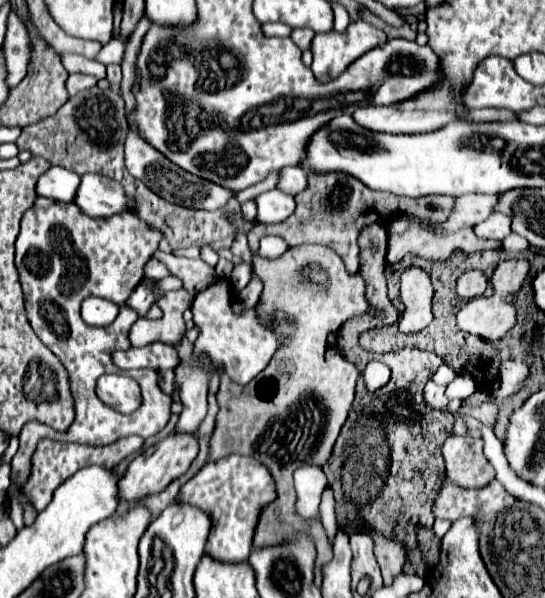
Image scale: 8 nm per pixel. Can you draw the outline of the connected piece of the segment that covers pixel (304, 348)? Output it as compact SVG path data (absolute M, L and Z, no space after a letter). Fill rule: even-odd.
M308 246L288 248L288 250L286 250L280 258L276 258L276 260L266 260L266 258L258 256L258 250L256 250L256 256L254 256L254 272L256 272L256 274L260 276L260 280L264 282L264 292L262 292L262 296L260 296L260 298L262 298L260 302L264 302L264 308L270 310L270 312L272 312L272 308L274 308L274 310L284 310L284 312L288 312L288 314L294 314L294 316L296 316L296 328L294 328L294 334L292 334L292 342L290 342L286 348L280 348L280 350L276 352L276 356L272 358L272 362L268 364L268 368L266 368L264 372L260 372L258 378L254 378L250 384L246 384L246 386L236 386L236 384L232 384L232 380L230 380L226 374L220 376L220 390L218 390L218 394L216 394L216 398L218 398L218 408L220 408L220 410L218 410L218 416L216 416L216 430L214 430L214 436L212 436L212 442L210 442L210 460L224 458L224 456L230 456L230 454L244 454L244 456L258 458L260 462L264 462L264 464L268 466L268 470L272 472L272 476L274 476L274 480L276 480L278 498L276 498L270 506L264 508L264 512L262 512L262 516L260 516L260 520L258 520L256 536L254 536L254 548L290 542L290 540L294 538L294 532L298 532L298 530L300 530L300 532L306 532L306 534L310 534L310 536L314 538L314 544L316 544L316 550L318 550L316 568L314 568L316 578L322 578L322 566L330 562L330 558L332 558L332 548L330 548L328 538L326 538L326 532L324 532L324 528L322 528L322 524L320 524L318 520L304 520L304 518L300 518L300 516L296 514L296 508L294 508L294 504L296 504L296 492L294 492L294 484L292 484L292 474L294 474L294 470L300 468L302 464L314 464L314 466L322 468L322 466L328 462L330 454L332 454L334 442L336 442L336 438L338 438L338 434L340 434L340 428L342 428L342 424L344 424L344 420L346 420L346 416L348 416L348 410L350 410L350 406L352 406L352 400L354 400L356 380L360 378L360 370L358 370L354 364L350 364L348 360L342 358L340 348L338 348L338 342L336 342L336 336L338 336L338 332L340 332L340 326L342 326L348 318L366 314L366 312L372 310L372 306L370 306L370 302L364 298L364 294L366 294L364 278L362 278L358 272L356 272L356 274L348 274L344 262L340 260L340 256L338 256L334 250L330 250L330 248L326 248L326 246L312 246L310 250L306 250L306 248L308 248ZM310 264L318 264L318 266L326 272L326 276L328 276L328 286L312 286L312 282L300 282L300 280L306 280L306 278L302 278L302 270L304 270L306 266L310 266Z

